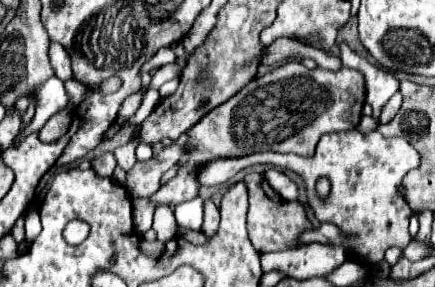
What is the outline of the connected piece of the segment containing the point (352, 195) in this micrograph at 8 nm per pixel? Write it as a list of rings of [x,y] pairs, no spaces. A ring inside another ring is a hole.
[[[359,130],[325,134],[319,140],[313,158],[275,152],[259,152],[229,160],[225,158],[207,166],[207,170],[199,174],[199,182],[203,186],[219,186],[229,182],[239,170],[256,164],[287,168],[299,174],[305,182],[307,204],[313,208],[315,218],[319,222],[335,224],[341,232],[345,232],[349,236],[351,248],[355,248],[363,264],[379,264],[387,248],[405,248],[411,242],[407,226],[413,210],[399,194],[399,184],[409,170],[419,166],[419,154],[405,138],[385,138],[377,130],[369,134],[363,134]],[[321,176],[327,176],[331,182],[331,194],[323,202],[319,202],[313,194],[313,186]]]

